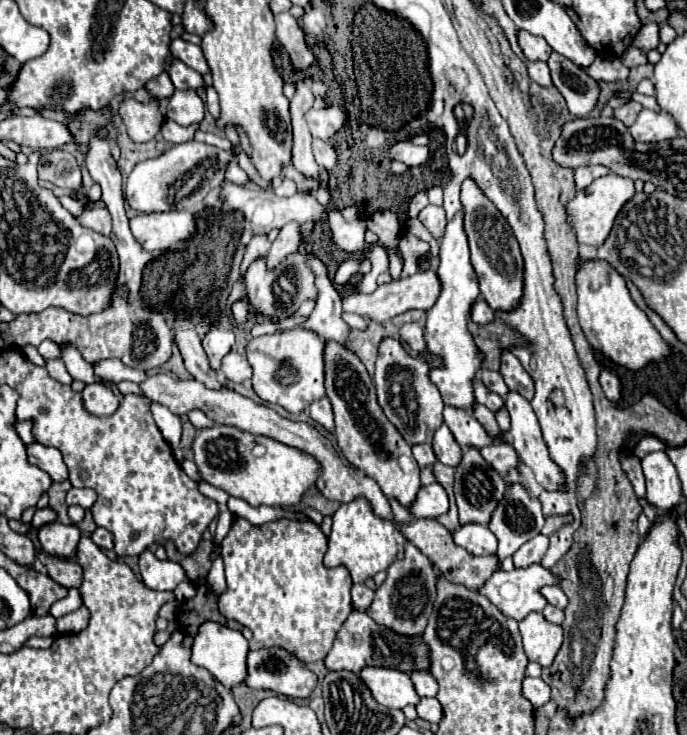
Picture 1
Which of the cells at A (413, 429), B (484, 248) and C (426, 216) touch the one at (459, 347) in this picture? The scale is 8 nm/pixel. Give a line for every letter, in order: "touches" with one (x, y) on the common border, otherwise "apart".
A: touches (436, 387)
B: touches (470, 253)
C: touches (443, 231)

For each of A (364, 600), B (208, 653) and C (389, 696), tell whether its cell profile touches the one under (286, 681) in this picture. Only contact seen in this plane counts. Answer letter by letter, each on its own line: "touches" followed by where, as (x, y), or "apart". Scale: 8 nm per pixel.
A: apart
B: touches (246, 665)
C: apart

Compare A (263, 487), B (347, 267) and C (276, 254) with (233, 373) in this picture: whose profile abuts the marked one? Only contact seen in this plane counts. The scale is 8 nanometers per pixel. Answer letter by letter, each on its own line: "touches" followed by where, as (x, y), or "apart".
A: apart
B: apart
C: apart

